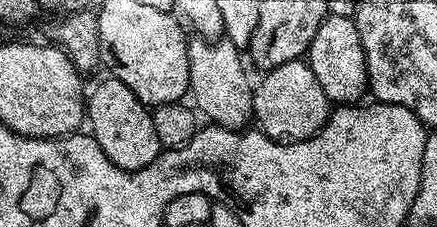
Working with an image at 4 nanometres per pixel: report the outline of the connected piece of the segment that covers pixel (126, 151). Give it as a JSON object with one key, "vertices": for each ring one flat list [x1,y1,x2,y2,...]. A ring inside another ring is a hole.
{"vertices":[[108,75,95,89,90,89,85,100,85,124,97,146,105,150,109,162,125,170,141,170,153,162,161,151,157,130,153,130,152,109,143,104,117,77]]}

